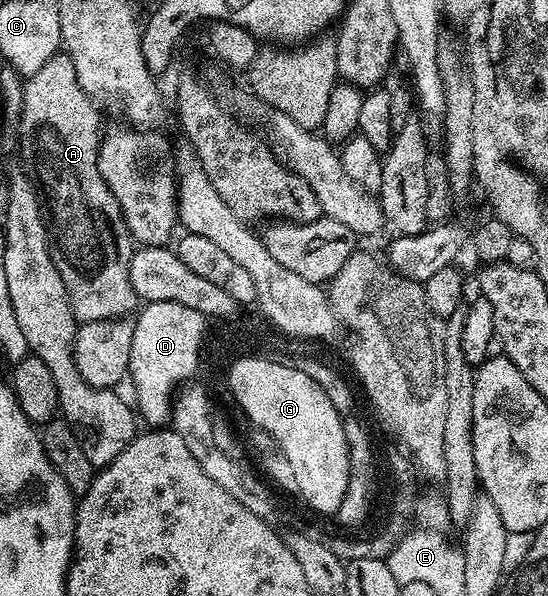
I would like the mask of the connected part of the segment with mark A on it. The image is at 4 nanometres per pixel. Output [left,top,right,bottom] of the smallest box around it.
[16,52,140,323]

